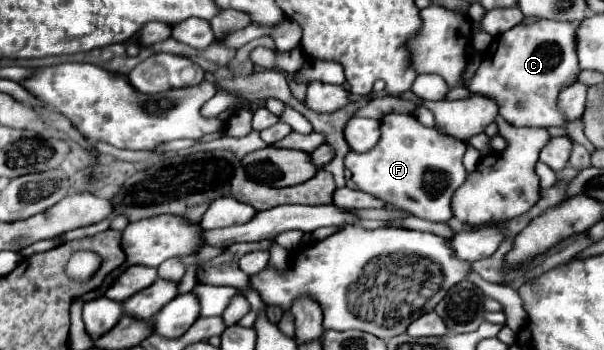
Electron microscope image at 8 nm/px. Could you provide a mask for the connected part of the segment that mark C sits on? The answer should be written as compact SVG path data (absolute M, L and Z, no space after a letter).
M549 19L537 21L533 25L515 25L497 37L497 55L493 39L491 47L487 49L487 57L483 57L469 83L469 91L495 99L501 117L511 125L565 125L565 119L557 109L557 93L577 81L577 27L579 23Z

